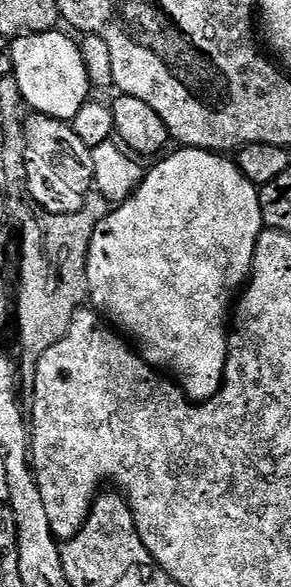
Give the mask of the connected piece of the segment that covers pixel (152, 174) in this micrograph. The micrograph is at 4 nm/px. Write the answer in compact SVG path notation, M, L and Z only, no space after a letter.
M196 147L176 149L173 155L167 155L165 154L159 160L161 163L157 167L151 168L149 166L147 168L144 180L141 181L138 190L126 202L113 206L109 210L108 216L94 229L94 237L90 241L90 249L88 250L86 295L91 306L117 332L127 336L137 355L142 356L151 367L174 377L180 390L188 396L189 400L203 401L213 399L220 392L222 384L224 384L224 370L228 360L229 332L226 324L229 322L230 308L233 306L238 292L247 284L248 276L252 273L252 262L258 245L258 237L261 231L265 230L264 218L260 208L258 187L243 175L231 158L215 151L199 151Z

